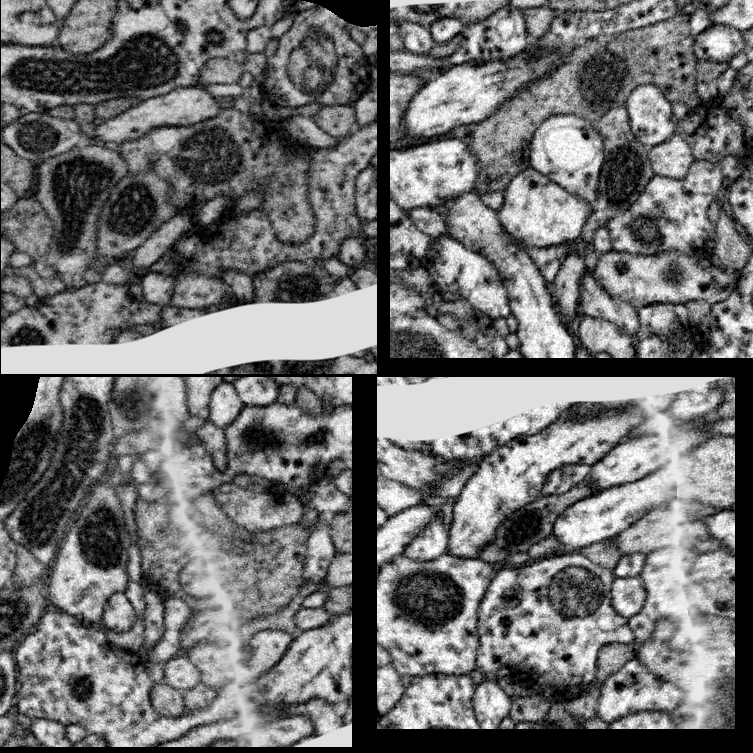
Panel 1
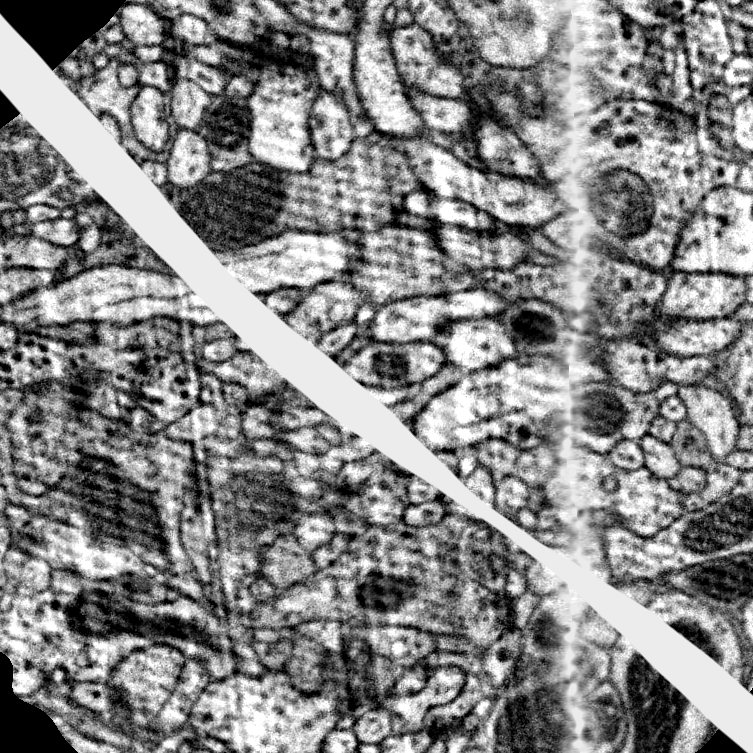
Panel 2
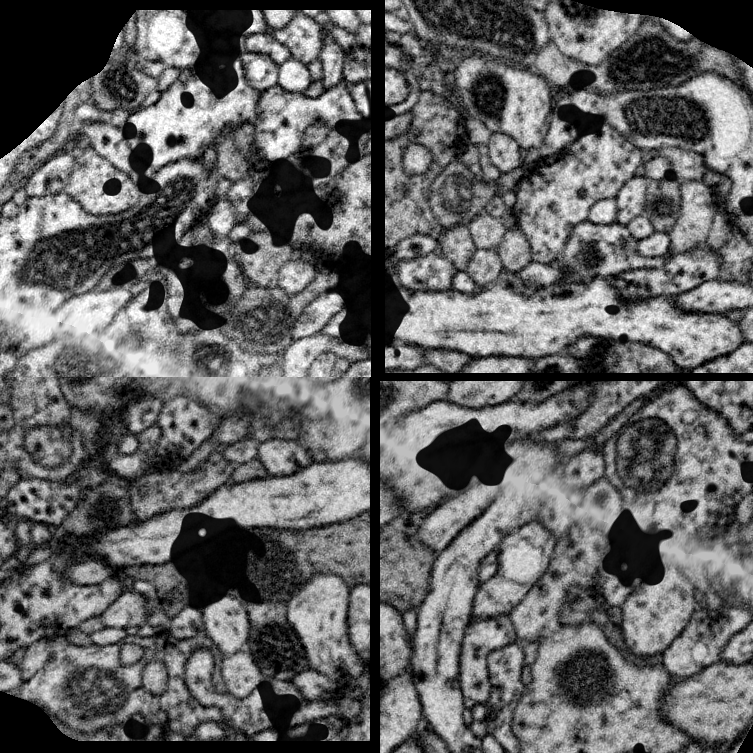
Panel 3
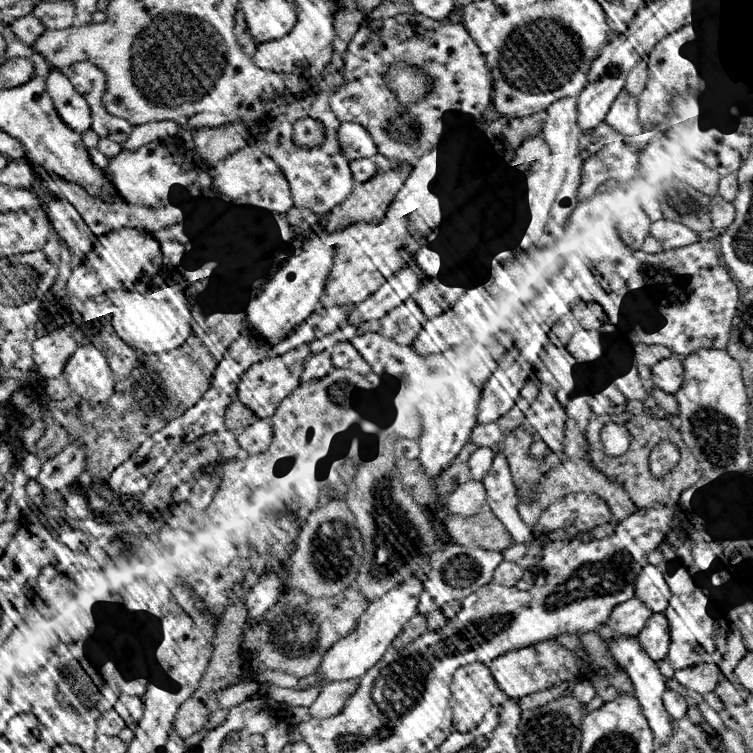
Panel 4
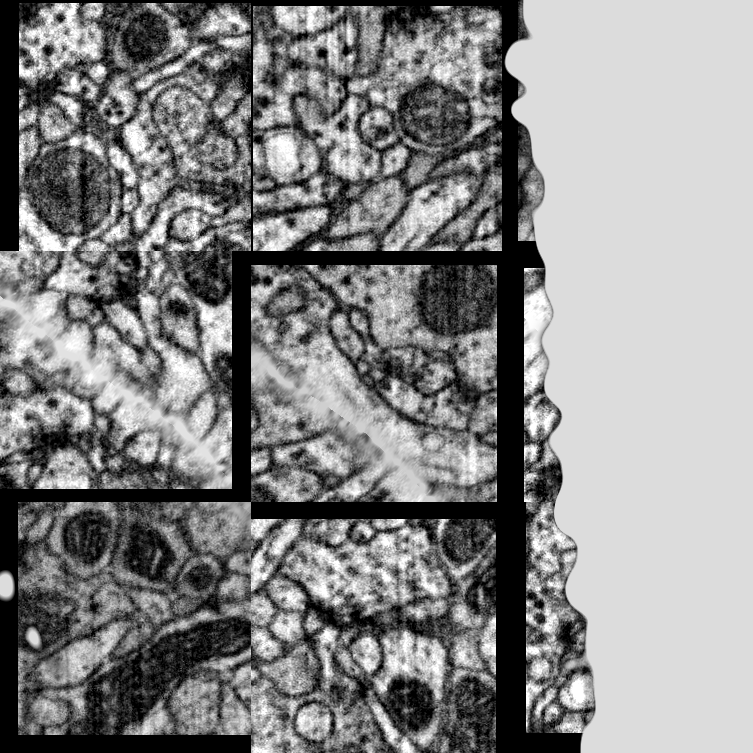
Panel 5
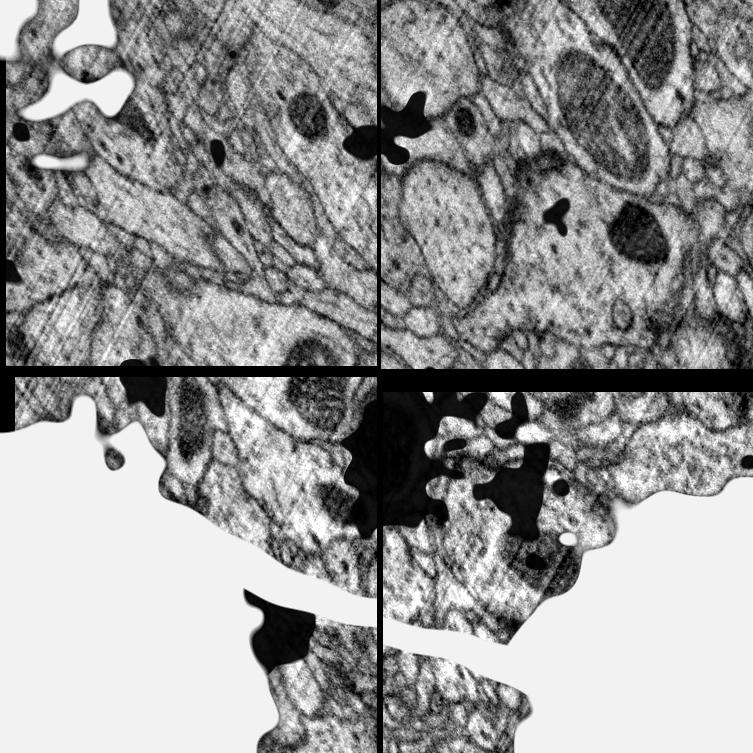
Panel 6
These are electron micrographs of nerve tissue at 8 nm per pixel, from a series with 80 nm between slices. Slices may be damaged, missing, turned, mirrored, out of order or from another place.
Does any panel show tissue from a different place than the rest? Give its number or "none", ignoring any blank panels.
6

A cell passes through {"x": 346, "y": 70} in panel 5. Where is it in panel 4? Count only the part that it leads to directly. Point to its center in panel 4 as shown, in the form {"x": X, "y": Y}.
{"x": 309, "y": 47}

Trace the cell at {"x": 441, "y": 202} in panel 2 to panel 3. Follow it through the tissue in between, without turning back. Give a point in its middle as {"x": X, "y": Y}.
{"x": 436, "y": 529}

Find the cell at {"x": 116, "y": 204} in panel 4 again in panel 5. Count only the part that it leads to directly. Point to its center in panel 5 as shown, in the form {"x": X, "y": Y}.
{"x": 350, "y": 492}

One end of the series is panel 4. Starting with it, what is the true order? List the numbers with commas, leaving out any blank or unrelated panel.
4, 1, 5, 3, 2

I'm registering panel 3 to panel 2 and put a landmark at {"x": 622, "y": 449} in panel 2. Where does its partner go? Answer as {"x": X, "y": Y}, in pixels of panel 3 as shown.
{"x": 598, "y": 221}

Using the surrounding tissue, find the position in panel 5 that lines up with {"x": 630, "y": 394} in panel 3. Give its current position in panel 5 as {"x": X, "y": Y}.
{"x": 479, "y": 158}

